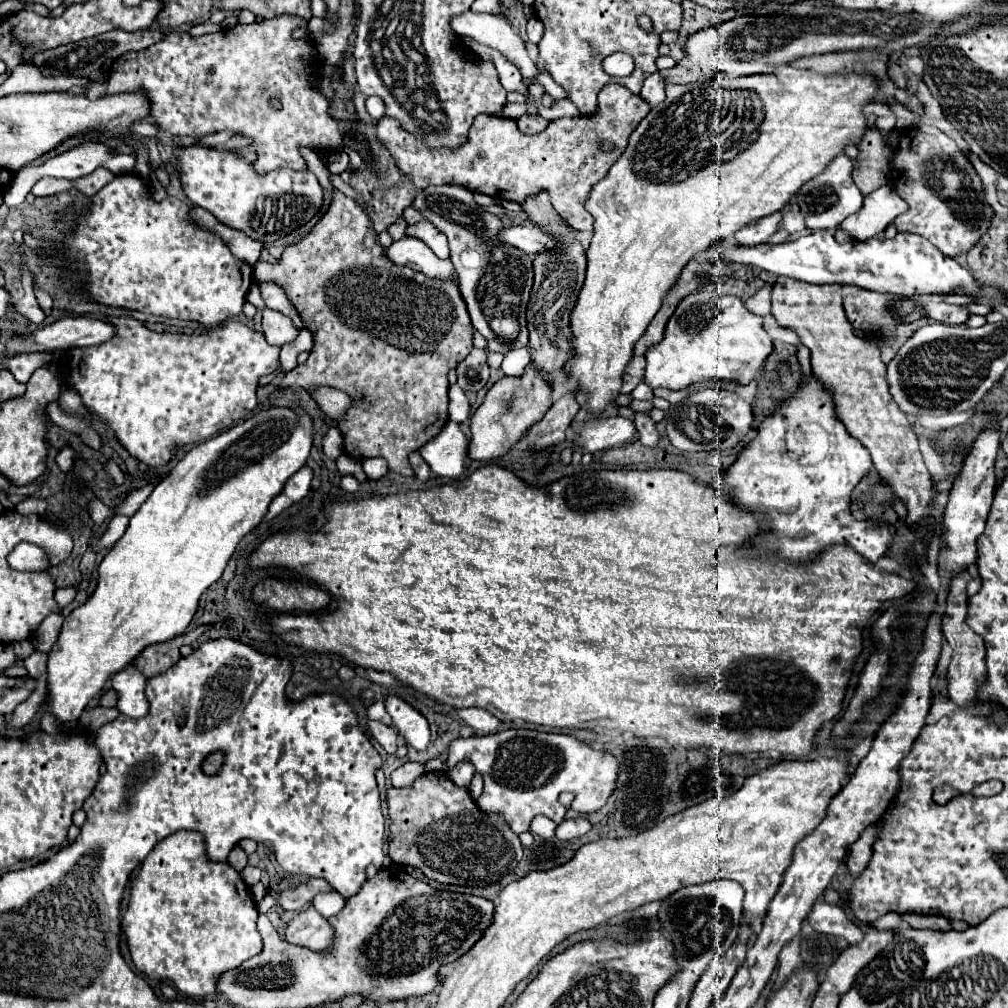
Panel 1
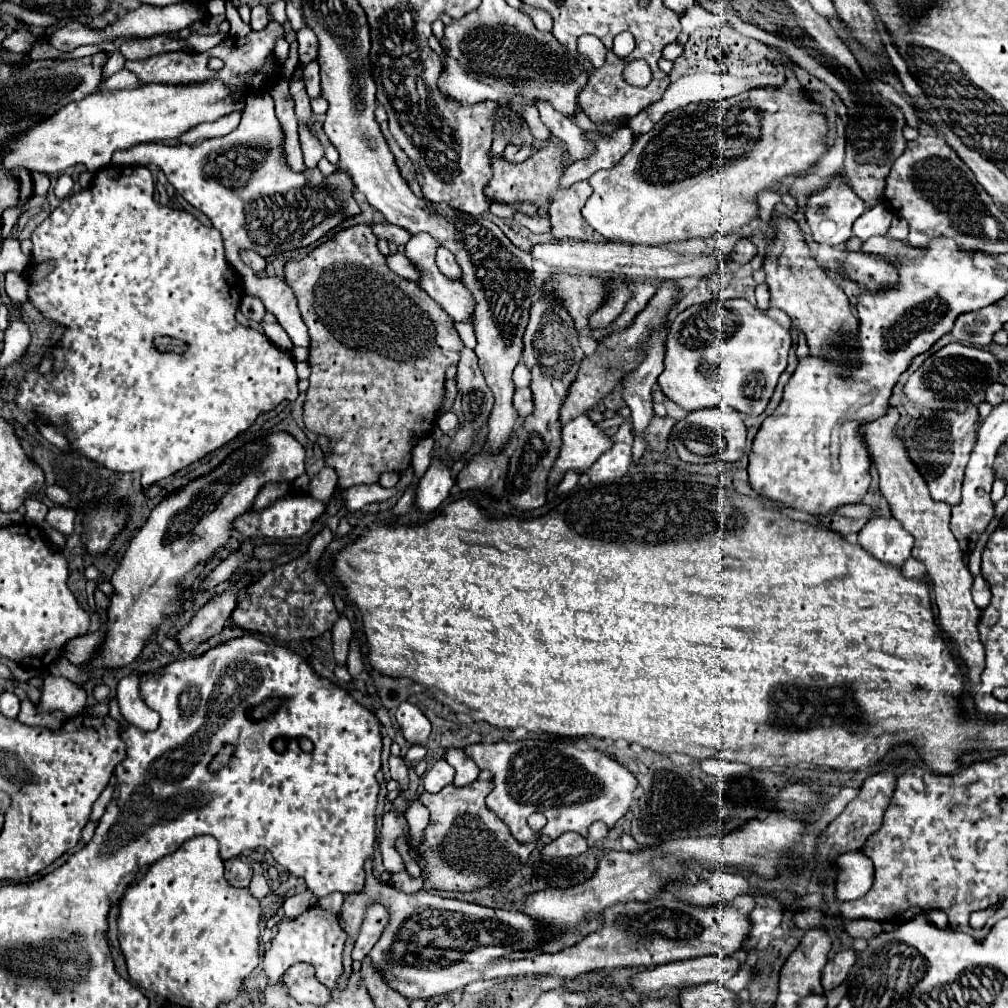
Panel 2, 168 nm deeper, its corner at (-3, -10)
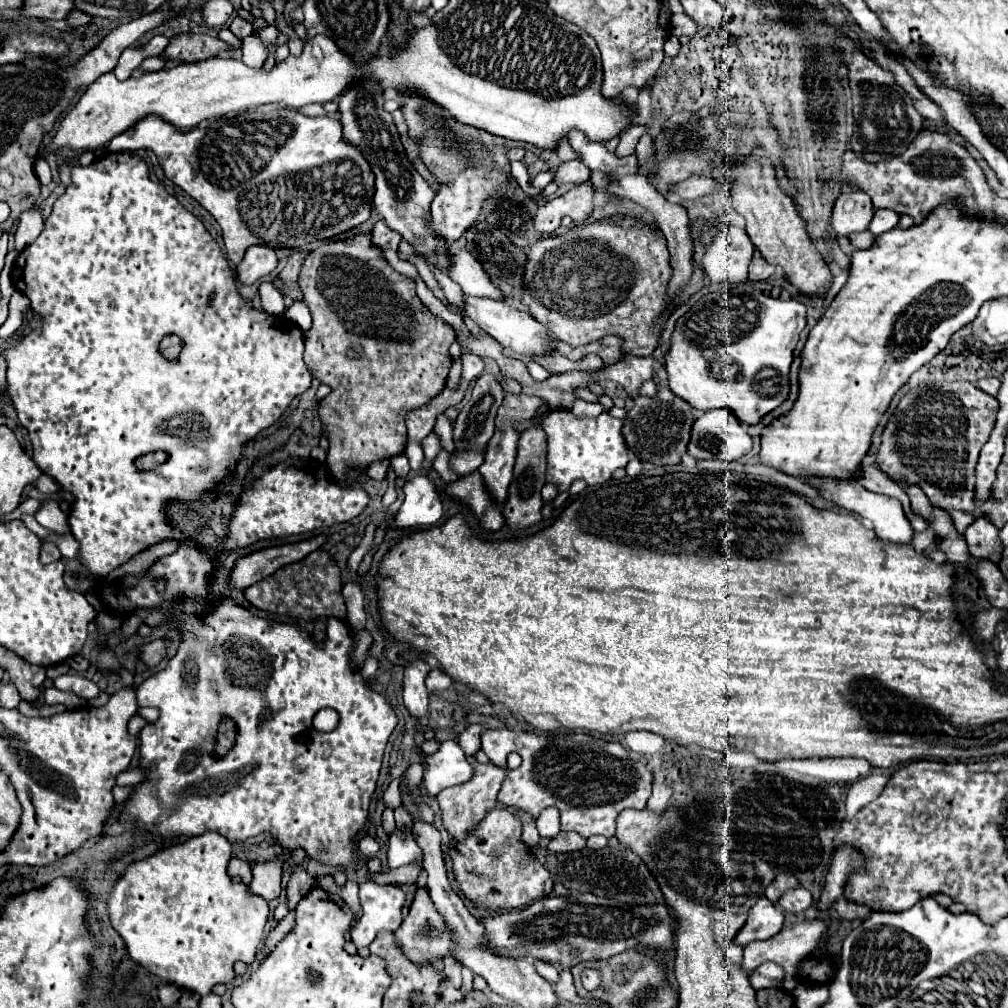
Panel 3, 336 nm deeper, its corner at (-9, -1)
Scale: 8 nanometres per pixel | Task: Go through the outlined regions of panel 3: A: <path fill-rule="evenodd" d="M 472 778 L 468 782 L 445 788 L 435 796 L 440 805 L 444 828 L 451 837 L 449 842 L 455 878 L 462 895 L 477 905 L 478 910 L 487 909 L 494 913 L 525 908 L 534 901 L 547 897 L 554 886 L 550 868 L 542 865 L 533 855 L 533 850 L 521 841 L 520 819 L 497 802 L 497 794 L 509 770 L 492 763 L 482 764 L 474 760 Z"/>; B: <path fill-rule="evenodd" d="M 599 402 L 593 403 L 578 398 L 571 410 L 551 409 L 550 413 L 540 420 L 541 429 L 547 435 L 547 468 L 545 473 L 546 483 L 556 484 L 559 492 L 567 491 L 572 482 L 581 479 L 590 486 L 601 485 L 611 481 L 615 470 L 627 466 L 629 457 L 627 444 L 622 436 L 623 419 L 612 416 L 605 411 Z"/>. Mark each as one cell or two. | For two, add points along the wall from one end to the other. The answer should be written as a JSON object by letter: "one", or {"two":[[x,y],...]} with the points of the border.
{"A":{"two":[[500,806],[492,809],[481,820],[475,831],[464,839],[461,841],[451,839]]},"B":{"two":[[569,411],[583,418],[593,417],[604,411]]}}

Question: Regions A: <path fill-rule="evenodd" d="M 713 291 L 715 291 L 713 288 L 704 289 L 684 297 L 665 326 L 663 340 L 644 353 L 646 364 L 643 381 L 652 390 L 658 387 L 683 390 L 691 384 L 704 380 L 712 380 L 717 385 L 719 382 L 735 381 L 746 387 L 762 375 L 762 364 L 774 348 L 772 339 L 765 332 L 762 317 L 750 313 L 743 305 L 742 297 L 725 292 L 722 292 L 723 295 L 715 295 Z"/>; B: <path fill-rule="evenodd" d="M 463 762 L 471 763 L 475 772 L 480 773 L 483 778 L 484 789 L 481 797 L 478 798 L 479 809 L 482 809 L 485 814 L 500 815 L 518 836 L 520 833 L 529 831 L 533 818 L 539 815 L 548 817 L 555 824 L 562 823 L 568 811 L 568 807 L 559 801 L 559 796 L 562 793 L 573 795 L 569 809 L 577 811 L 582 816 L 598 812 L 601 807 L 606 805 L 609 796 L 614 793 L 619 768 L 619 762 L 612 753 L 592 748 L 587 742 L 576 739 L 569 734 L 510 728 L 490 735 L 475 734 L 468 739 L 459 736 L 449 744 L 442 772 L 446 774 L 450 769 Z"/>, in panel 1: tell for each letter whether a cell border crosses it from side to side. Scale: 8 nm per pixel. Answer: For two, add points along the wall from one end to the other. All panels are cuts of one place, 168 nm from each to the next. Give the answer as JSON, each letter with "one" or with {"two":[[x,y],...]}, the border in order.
{"A":"one","B":"one"}

